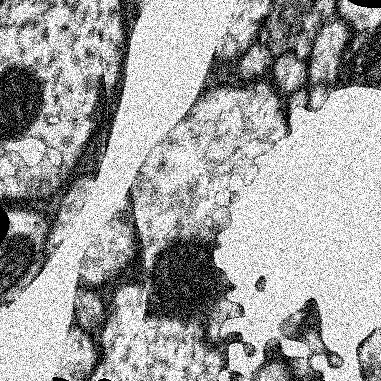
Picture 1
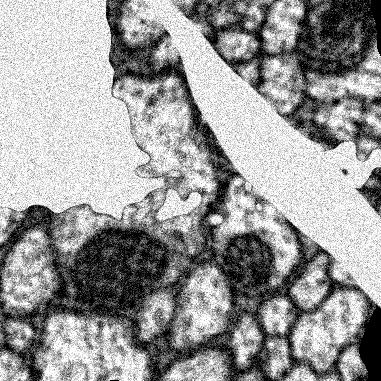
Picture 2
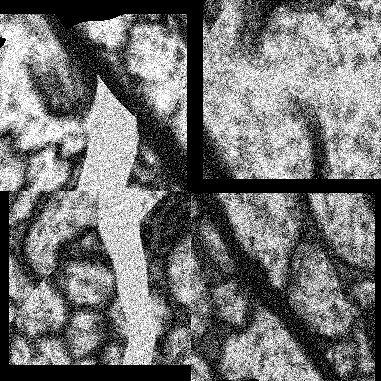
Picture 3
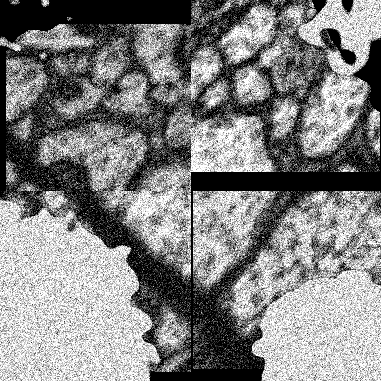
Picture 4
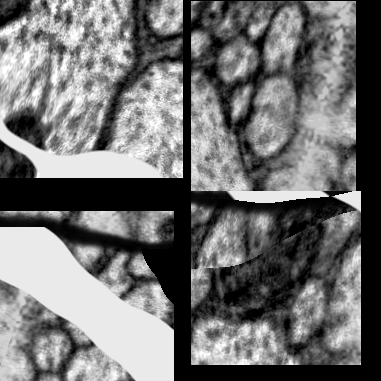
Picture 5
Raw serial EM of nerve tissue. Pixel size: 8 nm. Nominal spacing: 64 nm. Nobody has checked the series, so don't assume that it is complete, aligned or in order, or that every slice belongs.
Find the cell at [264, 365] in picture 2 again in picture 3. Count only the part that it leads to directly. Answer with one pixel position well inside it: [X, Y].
[86, 334]

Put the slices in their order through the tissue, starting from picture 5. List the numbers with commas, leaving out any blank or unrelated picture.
5, 2, 4, 1, 3

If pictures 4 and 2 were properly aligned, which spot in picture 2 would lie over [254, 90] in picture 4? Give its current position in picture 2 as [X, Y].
[230, 44]

